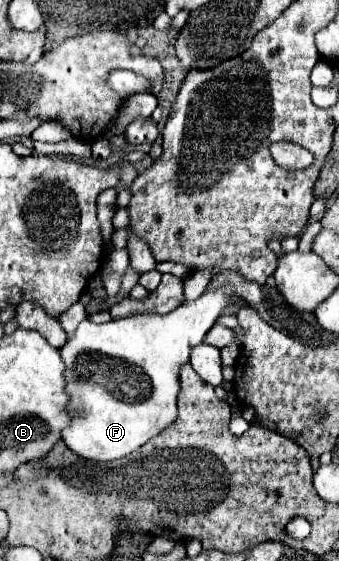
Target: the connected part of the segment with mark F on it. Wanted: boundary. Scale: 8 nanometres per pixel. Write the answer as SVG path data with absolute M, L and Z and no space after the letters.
M225 283L219 289L207 289L201 297L179 305L167 315L141 313L123 319L113 319L109 323L93 323L89 319L81 321L73 335L67 337L67 343L61 347L61 357L65 363L65 381L67 381L67 411L71 423L61 431L65 445L83 459L91 461L115 461L131 455L161 429L171 425L177 417L177 393L179 393L179 367L189 361L189 351L193 345L199 345L205 333L215 325L215 321L233 305L235 293L233 285Z

